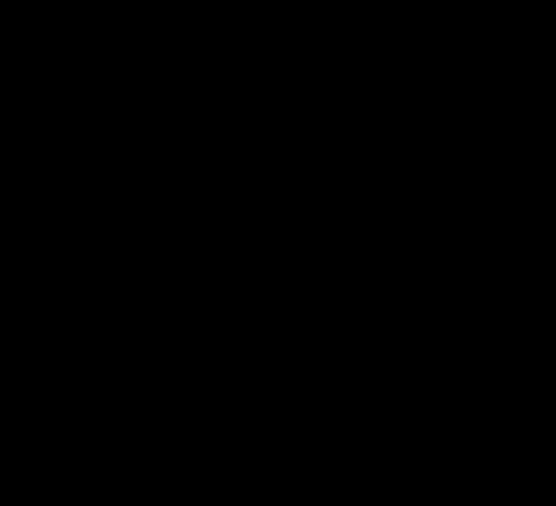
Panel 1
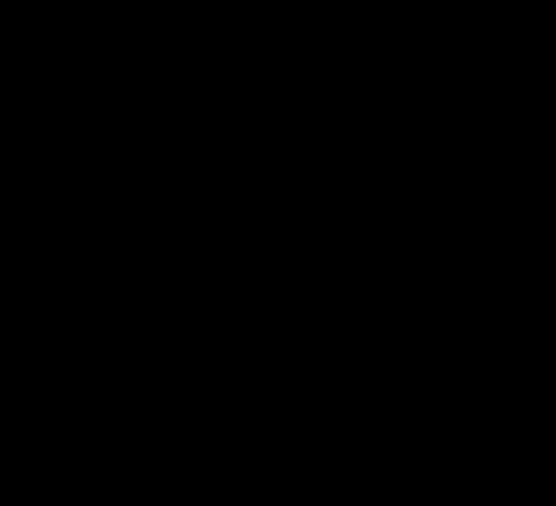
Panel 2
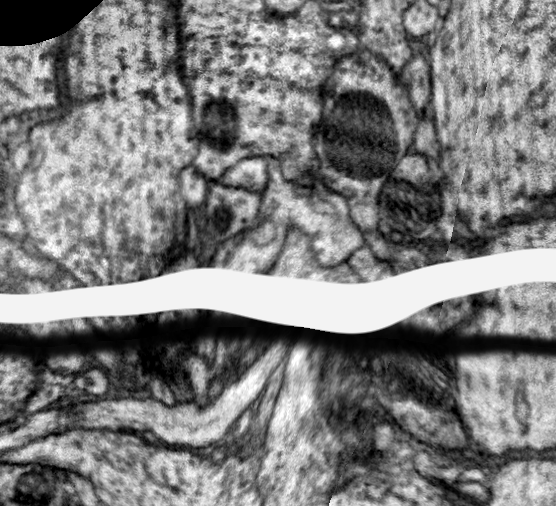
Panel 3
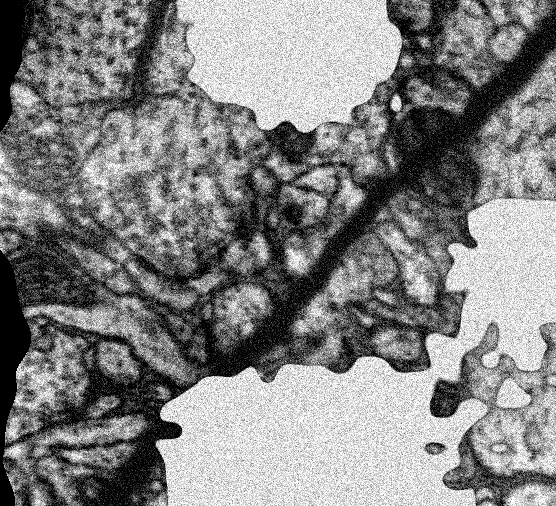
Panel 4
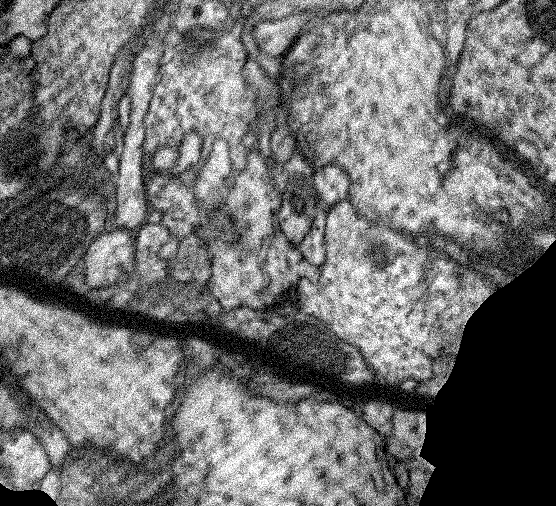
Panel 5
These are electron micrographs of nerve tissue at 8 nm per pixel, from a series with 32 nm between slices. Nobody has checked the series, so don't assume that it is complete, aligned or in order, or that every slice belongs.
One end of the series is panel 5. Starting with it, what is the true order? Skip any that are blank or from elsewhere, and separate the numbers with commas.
5, 3, 4

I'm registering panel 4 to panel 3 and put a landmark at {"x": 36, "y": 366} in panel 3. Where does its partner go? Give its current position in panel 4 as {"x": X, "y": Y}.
{"x": 91, "y": 374}

